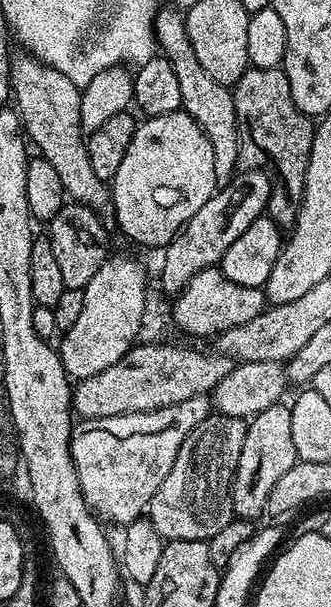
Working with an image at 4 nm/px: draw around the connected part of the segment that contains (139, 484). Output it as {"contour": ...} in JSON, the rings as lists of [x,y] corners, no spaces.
{"contour":[[[208,395],[193,396],[189,400],[181,400],[181,404],[173,404],[177,410],[177,420],[183,420],[183,424],[177,424],[173,430],[167,432],[141,432],[141,436],[135,436],[125,440],[125,458],[123,464],[115,464],[115,468],[99,468],[99,492],[84,492],[89,498],[83,498],[88,510],[98,516],[104,523],[120,522],[120,527],[125,528],[134,518],[140,517],[150,507],[153,496],[161,488],[161,480],[169,476],[169,468],[173,468],[173,460],[177,460],[177,452],[181,444],[185,444],[185,436],[189,436],[189,428],[197,428],[201,420],[205,420],[212,413],[213,402]]]}

